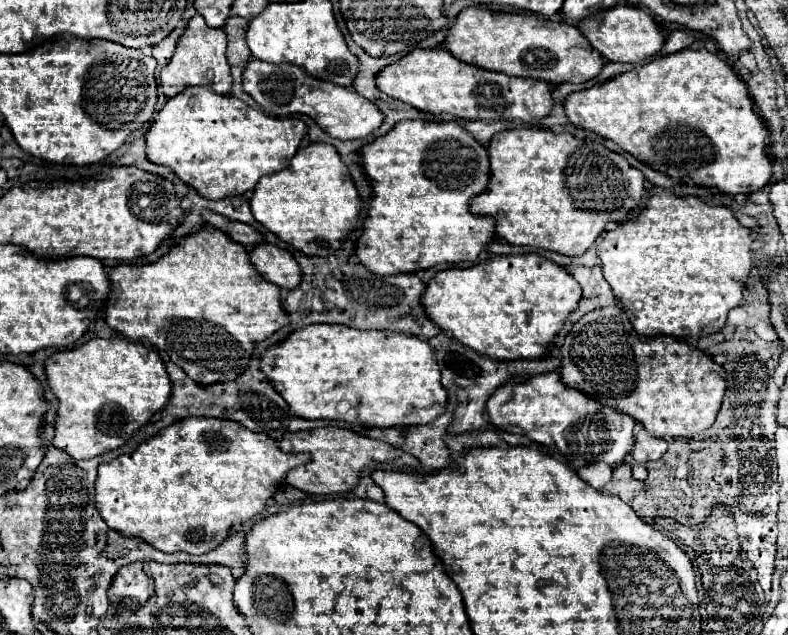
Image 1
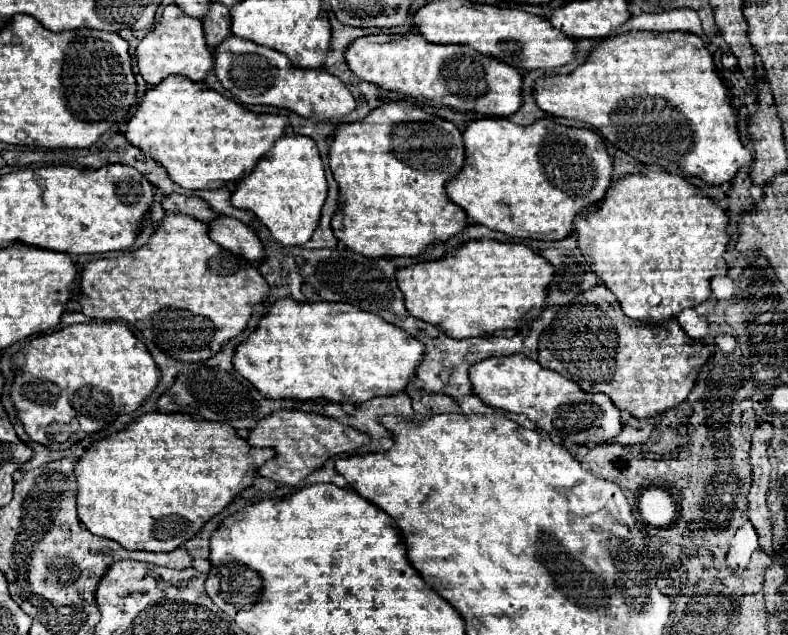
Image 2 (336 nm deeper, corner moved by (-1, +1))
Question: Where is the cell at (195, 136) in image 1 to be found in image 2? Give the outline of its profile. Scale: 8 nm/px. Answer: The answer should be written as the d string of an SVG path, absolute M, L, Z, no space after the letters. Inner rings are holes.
M172 75L156 87L150 87L130 117L124 137L166 167L170 179L180 187L216 189L246 177L262 153L284 135L288 117L256 115L218 91L198 89L198 85L202 83Z

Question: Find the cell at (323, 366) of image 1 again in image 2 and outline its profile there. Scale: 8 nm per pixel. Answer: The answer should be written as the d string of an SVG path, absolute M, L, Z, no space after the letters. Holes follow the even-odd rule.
M278 299L270 311L266 311L266 315L260 319L258 327L254 333L250 333L242 343L240 347L236 347L234 351L234 369L244 377L248 379L264 397L268 399L284 399L284 397L290 397L290 399L302 399L302 401L308 401L308 399L328 399L328 401L334 401L334 403L364 403L376 395L392 395L392 393L398 393L402 391L406 385L408 385L408 379L410 375L414 375L416 367L420 365L424 357L424 345L412 337L408 337L400 327L392 325L392 323L386 323L380 315L374 315L374 313L368 313L368 311L362 311L350 303L328 303L328 301L320 301L320 303L296 303L294 299Z

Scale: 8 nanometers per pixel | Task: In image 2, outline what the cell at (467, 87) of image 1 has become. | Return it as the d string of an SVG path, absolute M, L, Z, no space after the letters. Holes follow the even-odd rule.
M420 35L378 45L360 37L348 45L344 57L360 79L388 91L400 91L432 107L472 111L486 117L508 117L522 105L520 71L498 59L480 55L466 45L434 45Z

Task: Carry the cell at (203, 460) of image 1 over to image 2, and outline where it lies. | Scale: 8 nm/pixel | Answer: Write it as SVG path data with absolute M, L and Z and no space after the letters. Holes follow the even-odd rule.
M152 411L152 413L146 413L146 415L140 415L138 419L134 419L130 425L126 425L122 431L114 433L114 435L108 435L100 441L94 441L86 451L84 455L76 461L74 465L74 475L76 475L76 481L78 481L78 519L82 521L82 525L98 535L98 537L104 537L104 539L112 539L116 543L120 543L124 549L130 549L130 551L172 551L176 547L180 547L182 543L186 543L188 539L192 539L200 527L214 515L218 515L242 489L250 487L252 481L254 481L254 475L258 471L260 465L264 465L266 461L270 461L276 453L272 449L258 449L258 447L252 447L248 445L244 439L240 439L236 435L236 431L230 427L230 425L220 425L220 423L212 423L204 419L196 419L191 415L180 415L180 413L162 413L159 411Z

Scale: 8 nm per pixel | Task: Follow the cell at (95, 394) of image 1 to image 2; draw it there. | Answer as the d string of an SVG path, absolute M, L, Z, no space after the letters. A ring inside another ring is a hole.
M124 323L68 325L50 335L36 337L12 355L12 367L16 377L10 387L10 399L16 417L22 421L24 431L32 441L54 451L68 449L84 437L104 429L114 423L116 415L136 411L160 381L160 371L156 369L152 355Z

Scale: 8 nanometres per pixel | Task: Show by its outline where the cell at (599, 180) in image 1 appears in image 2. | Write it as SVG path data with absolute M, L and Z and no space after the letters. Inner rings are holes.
M508 119L470 121L462 135L464 167L446 183L448 197L466 211L472 223L502 231L510 237L558 241L572 233L574 217L598 203L612 181L612 157L600 135L590 129L564 127L552 119L540 119L532 125L516 125Z

